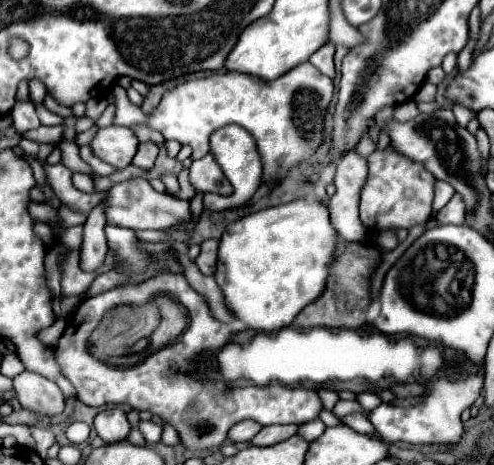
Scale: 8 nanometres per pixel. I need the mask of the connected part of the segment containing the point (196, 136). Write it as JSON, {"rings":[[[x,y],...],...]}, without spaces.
{"rings":[[[307,61],[273,81],[265,81],[261,77],[239,71],[215,73],[203,79],[181,83],[175,89],[167,91],[159,107],[151,115],[141,113],[141,109],[127,99],[125,89],[121,89],[119,85],[115,85],[111,93],[115,95],[117,107],[113,125],[131,127],[135,123],[145,123],[151,129],[159,131],[165,139],[177,139],[183,145],[191,145],[193,159],[209,153],[209,135],[215,129],[229,123],[241,125],[257,141],[263,159],[263,179],[283,179],[291,165],[309,159],[321,145],[323,117],[333,97],[333,81],[319,73]]]}

